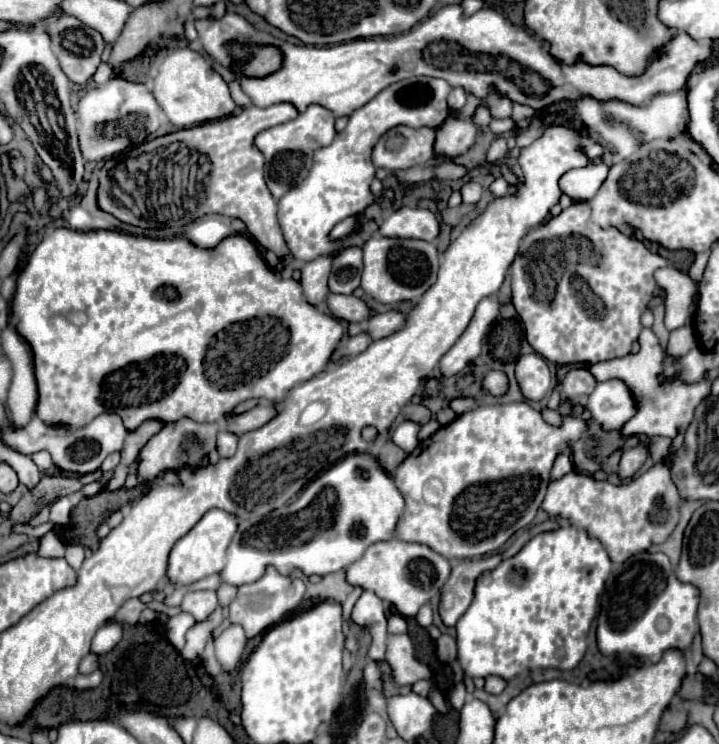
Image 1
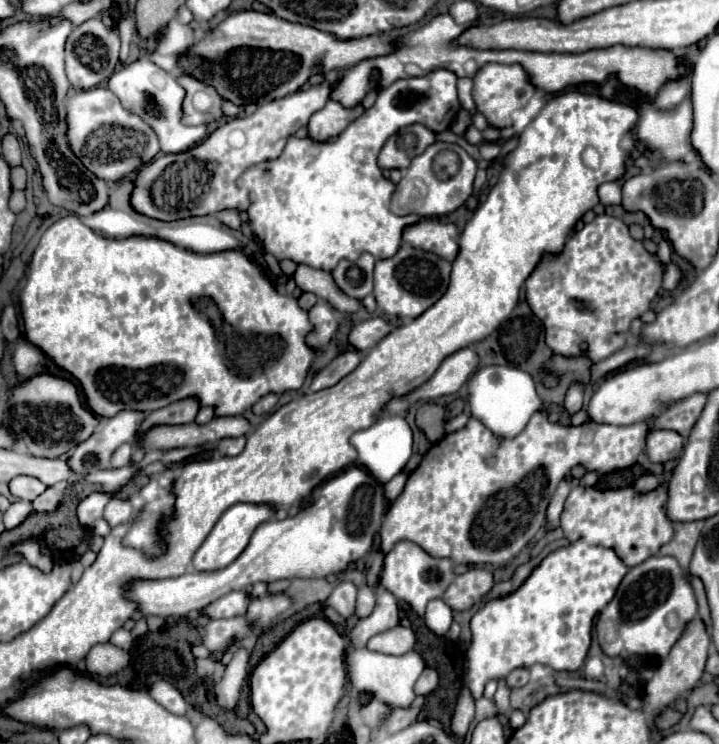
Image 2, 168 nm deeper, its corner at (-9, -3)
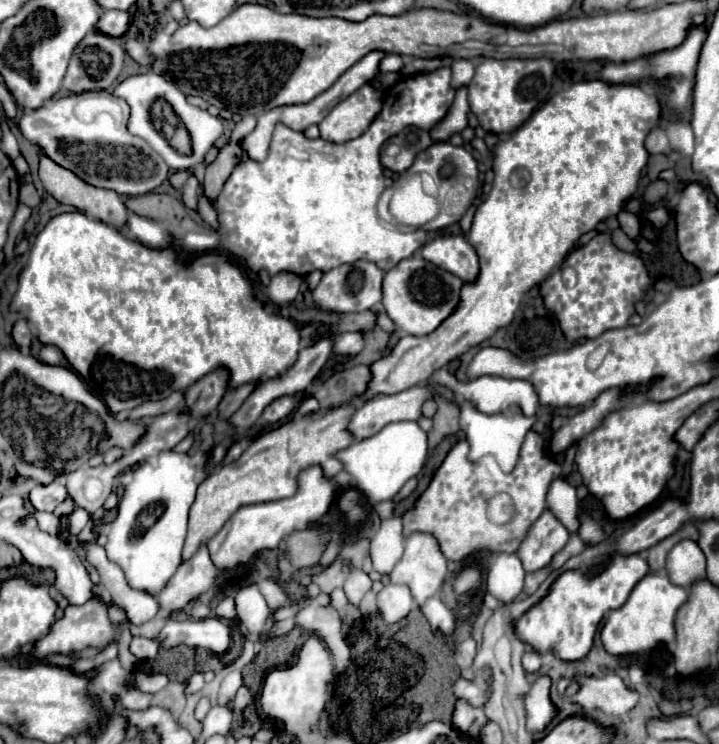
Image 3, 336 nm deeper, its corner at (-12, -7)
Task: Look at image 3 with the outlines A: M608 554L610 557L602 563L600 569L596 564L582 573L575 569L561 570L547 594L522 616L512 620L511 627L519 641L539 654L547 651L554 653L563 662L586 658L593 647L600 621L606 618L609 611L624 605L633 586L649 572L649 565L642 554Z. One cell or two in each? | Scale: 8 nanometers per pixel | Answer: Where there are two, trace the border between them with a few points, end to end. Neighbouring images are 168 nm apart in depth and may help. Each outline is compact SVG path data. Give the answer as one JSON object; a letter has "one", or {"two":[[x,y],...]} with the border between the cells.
{"A":"one"}

